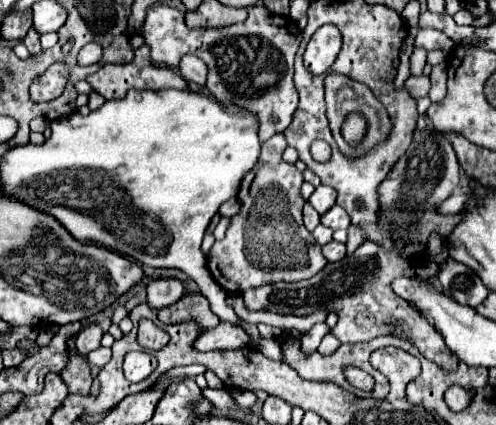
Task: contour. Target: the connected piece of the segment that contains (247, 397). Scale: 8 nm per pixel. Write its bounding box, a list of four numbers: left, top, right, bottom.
[225,387,257,408]

